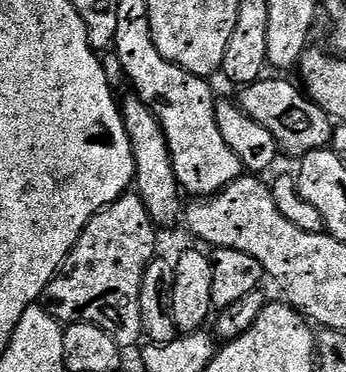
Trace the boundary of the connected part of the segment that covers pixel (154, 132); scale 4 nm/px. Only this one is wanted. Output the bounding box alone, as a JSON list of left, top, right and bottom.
[119,94,183,229]

